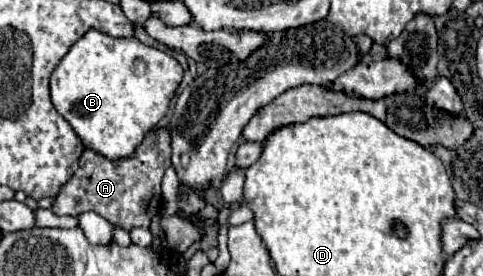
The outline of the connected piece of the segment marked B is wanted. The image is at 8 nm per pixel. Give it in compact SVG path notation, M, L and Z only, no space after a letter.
M89 29L51 73L51 101L85 147L107 159L133 157L143 137L161 121L183 79L183 67L137 37L111 37Z

